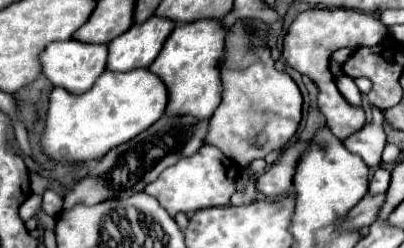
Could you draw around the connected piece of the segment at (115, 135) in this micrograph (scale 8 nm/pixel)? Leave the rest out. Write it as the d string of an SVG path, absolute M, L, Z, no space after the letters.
M146 67L126 73L104 71L94 87L86 93L74 95L56 87L50 95L46 129L42 135L42 149L56 161L88 161L98 159L112 147L130 141L146 127L156 123L168 105L168 89L158 75Z

